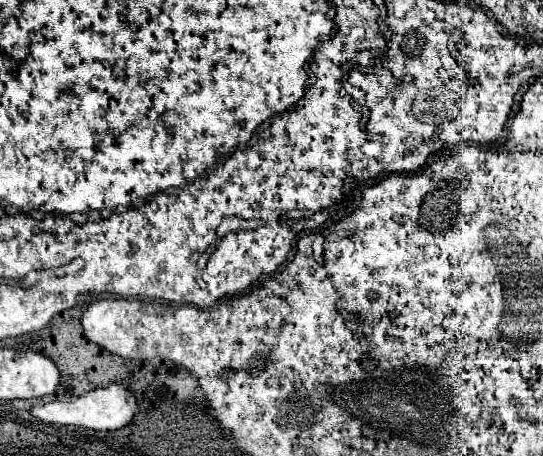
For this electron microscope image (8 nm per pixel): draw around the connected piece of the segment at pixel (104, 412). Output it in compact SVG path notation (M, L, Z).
M109 384L107 388L95 388L95 390L79 396L73 402L47 402L43 406L35 406L31 410L31 414L43 422L61 424L61 426L75 424L75 426L85 426L91 430L117 430L117 428L127 426L133 420L137 408L139 408L139 404L131 390L127 390L121 384Z

